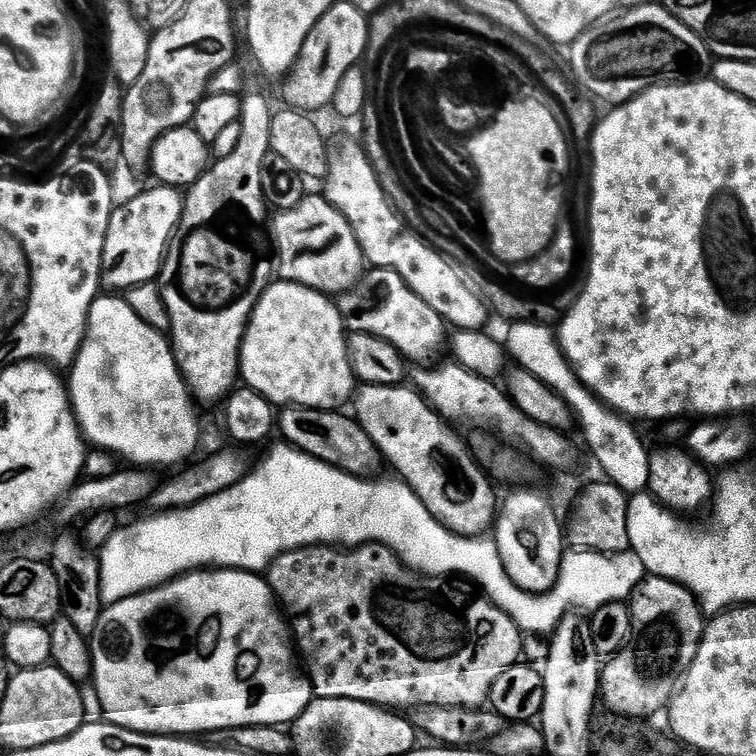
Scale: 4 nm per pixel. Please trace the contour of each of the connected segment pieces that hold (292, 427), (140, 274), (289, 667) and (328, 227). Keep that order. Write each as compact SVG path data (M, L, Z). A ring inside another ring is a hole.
M285 407L278 416L278 432L285 436L291 447L297 448L307 456L318 458L338 470L351 476L372 478L382 465L382 457L378 446L362 430L362 426L351 415L331 408L294 408Z
M155 186L149 192L140 192L124 205L113 207L106 242L102 250L100 282L105 289L120 294L139 284L153 283L159 277L172 231L180 222L184 209L181 189Z
M197 570L177 576L176 579L169 580L167 584L152 588L148 592L140 592L117 604L107 605L100 613L98 626L91 634L90 643L92 645L91 683L96 684L96 696L100 699L101 706L104 707L103 719L120 728L129 728L131 732L192 738L197 734L221 732L227 728L237 728L238 726L266 726L267 724L288 726L304 713L306 706L311 704L314 699L312 682L298 663L298 652L294 647L294 637L290 631L289 621L286 619L276 595L272 593L267 579L255 572Z
M305 195L296 208L291 208L271 221L270 236L274 241L274 268L280 280L301 284L336 298L351 291L366 271L364 251L350 230L350 222L323 195Z

